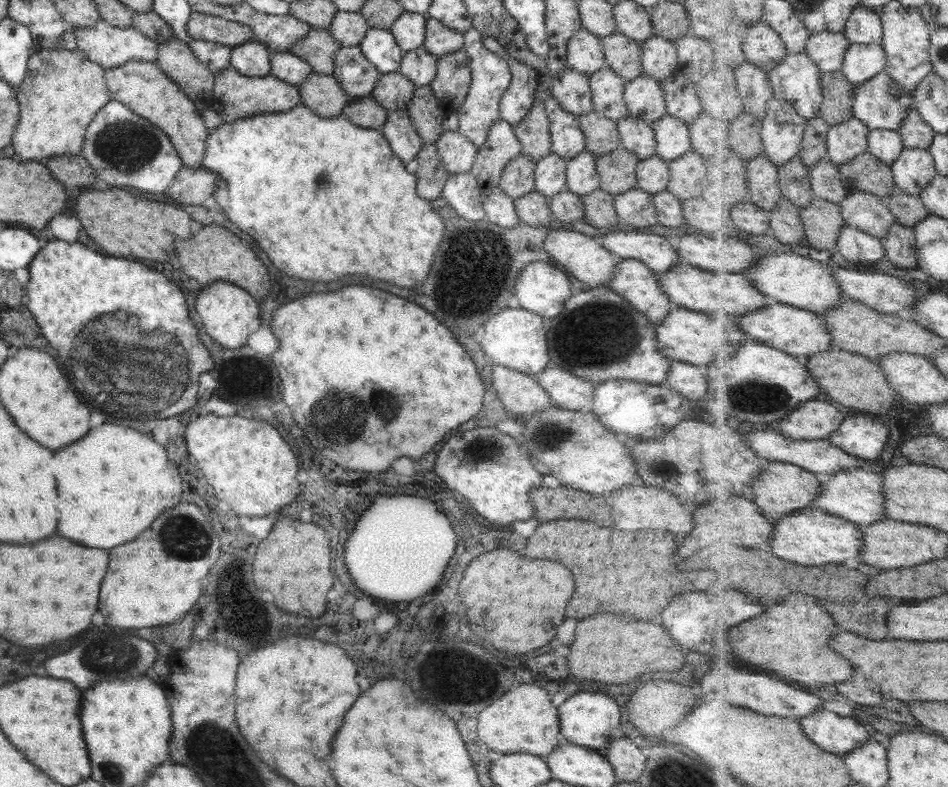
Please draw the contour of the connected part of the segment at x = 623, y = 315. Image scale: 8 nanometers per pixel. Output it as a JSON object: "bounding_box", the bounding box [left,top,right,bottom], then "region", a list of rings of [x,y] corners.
{"bounding_box":[549,285,670,385],"region":[[[597,285],[589,292],[571,295],[559,316],[549,320],[549,360],[594,385],[615,379],[659,385],[666,380],[670,360],[659,352],[654,327],[622,296],[607,286]]]}

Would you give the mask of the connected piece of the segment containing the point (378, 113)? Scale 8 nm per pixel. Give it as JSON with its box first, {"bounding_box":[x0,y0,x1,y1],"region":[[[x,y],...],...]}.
{"bounding_box":[341,95,386,130],"region":[[[365,95],[352,99],[342,108],[341,116],[359,128],[381,130],[386,121],[385,110],[373,97]]]}

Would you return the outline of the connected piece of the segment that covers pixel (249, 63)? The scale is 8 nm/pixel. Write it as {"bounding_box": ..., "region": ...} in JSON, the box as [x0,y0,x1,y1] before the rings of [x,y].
{"bounding_box":[230,41,270,77],"region":[[[256,41],[235,45],[230,52],[230,66],[243,76],[262,77],[269,75],[270,55],[266,46]]]}

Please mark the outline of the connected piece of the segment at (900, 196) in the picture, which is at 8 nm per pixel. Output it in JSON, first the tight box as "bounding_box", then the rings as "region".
{"bounding_box":[886,191,930,227],"region":[[[896,191],[886,198],[888,207],[897,217],[897,221],[905,226],[914,227],[930,215],[930,209],[922,201],[920,195],[911,195]]]}

